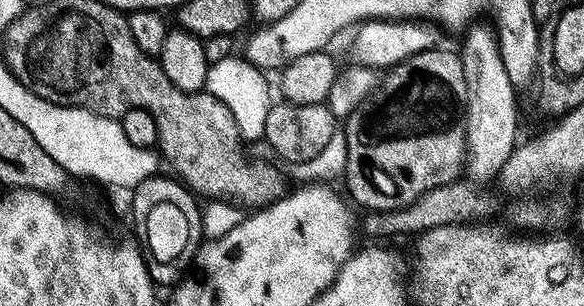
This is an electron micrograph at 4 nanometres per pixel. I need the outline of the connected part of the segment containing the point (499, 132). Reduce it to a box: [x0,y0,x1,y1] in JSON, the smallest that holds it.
[459,25,518,182]

